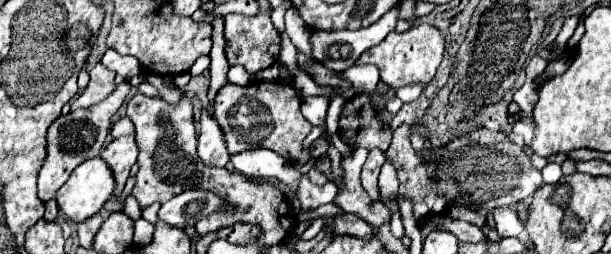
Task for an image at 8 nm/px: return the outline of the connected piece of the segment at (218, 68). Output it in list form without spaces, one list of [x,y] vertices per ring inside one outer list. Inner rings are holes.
[[[216,17],[212,21],[212,27],[214,27],[214,31],[212,31],[214,47],[210,51],[210,59],[212,59],[212,63],[210,63],[210,77],[212,77],[212,81],[210,81],[208,90],[210,105],[207,108],[210,115],[213,115],[214,112],[214,97],[226,85],[226,73],[230,69],[230,65],[226,61],[226,55],[224,55],[224,17]]]

